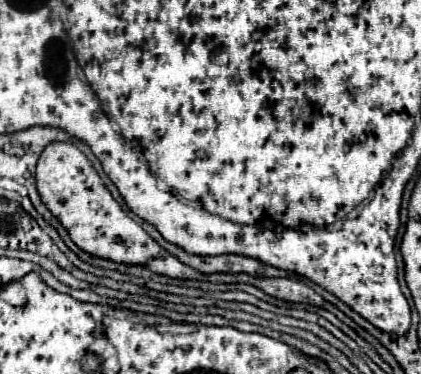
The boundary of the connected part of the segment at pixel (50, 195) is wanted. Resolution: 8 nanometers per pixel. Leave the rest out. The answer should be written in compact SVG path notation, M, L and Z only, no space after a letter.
M51 143L45 147L45 151L39 157L37 171L37 189L47 205L47 209L61 221L61 225L67 229L71 241L97 257L111 259L115 263L129 263L129 265L143 265L151 269L153 273L175 277L175 279L199 279L199 281L213 281L213 283L251 283L259 287L261 291L269 293L271 297L291 301L291 303L309 303L323 307L331 313L335 313L339 319L345 319L345 315L327 303L321 295L317 295L311 287L297 279L265 279L265 277L251 277L245 273L231 275L231 273L199 273L197 269L191 269L189 265L183 265L177 257L171 257L151 235L147 235L141 225L137 225L113 199L109 189L103 185L101 177L93 169L91 161L73 145L73 143Z

